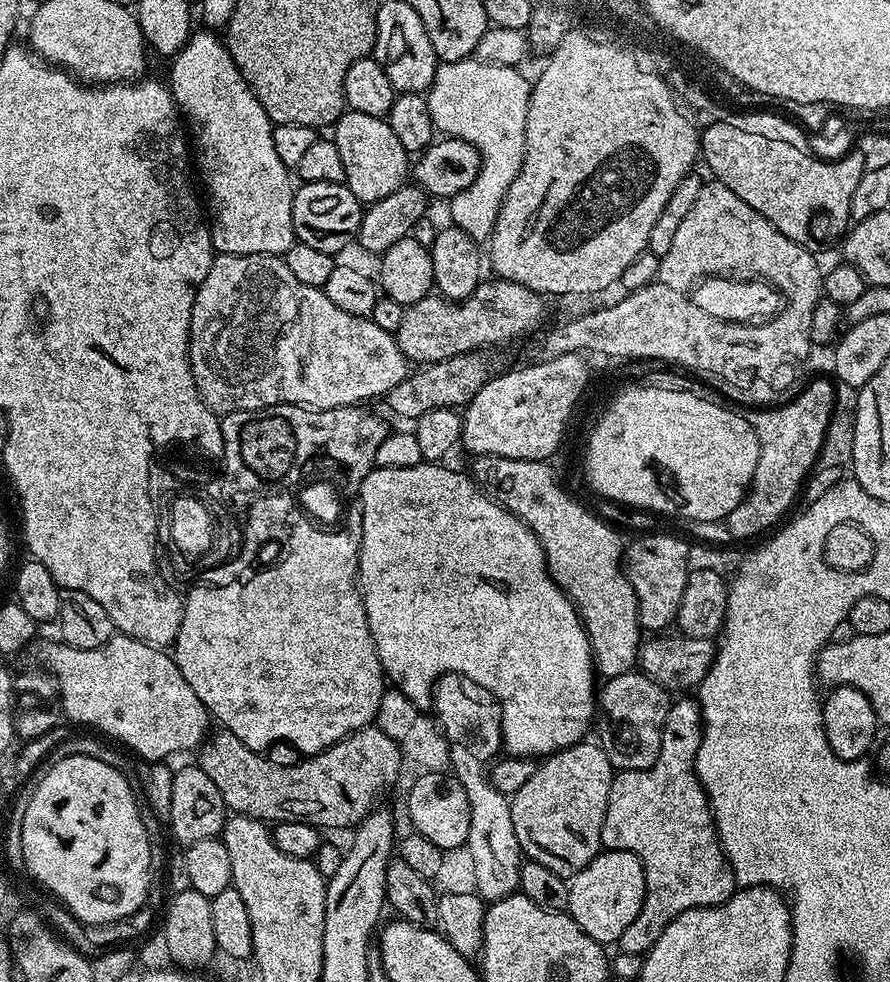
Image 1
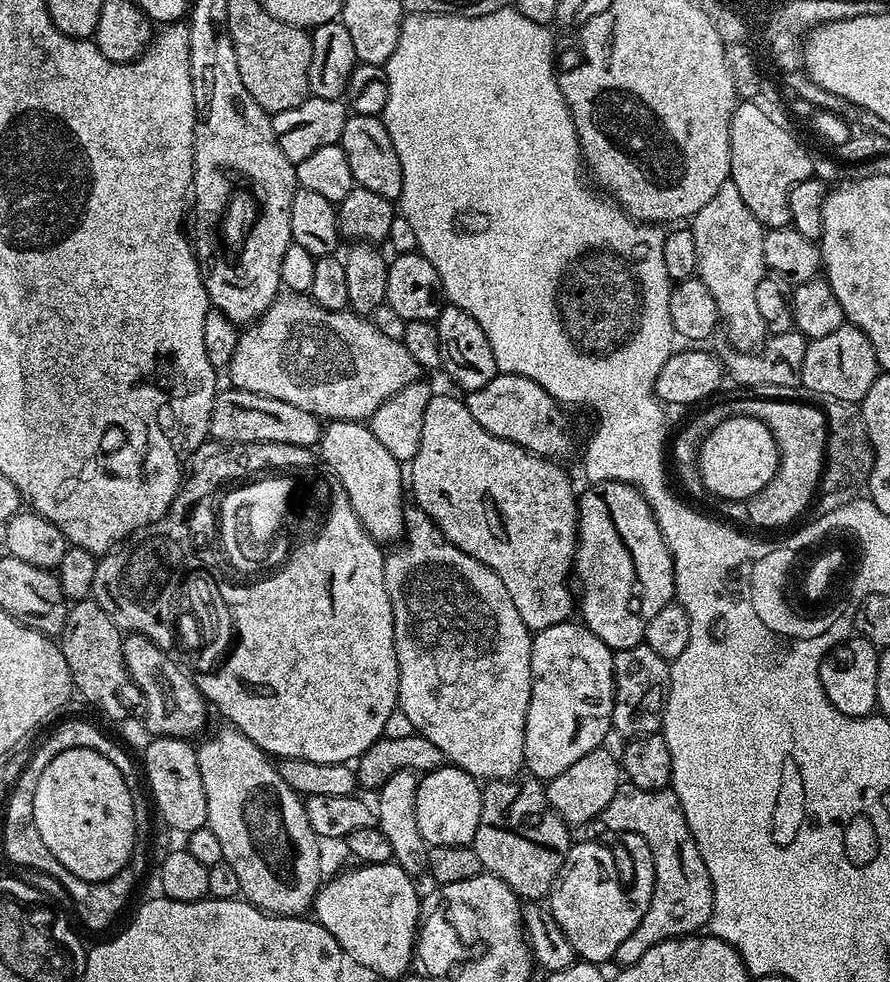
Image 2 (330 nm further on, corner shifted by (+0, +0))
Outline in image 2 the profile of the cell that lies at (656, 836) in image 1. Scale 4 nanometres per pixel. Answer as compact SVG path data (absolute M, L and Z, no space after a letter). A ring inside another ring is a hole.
M627 782L621 783L614 798L610 798L610 806L606 806L602 823L615 834L633 832L646 838L656 875L650 906L642 922L638 922L634 931L622 941L622 946L618 946L615 963L620 963L620 966L633 964L658 942L699 933L703 929L700 927L703 924L705 927L712 919L712 883L706 862L702 862L702 854L690 834L690 826L686 826L676 793L671 790L642 790Z

